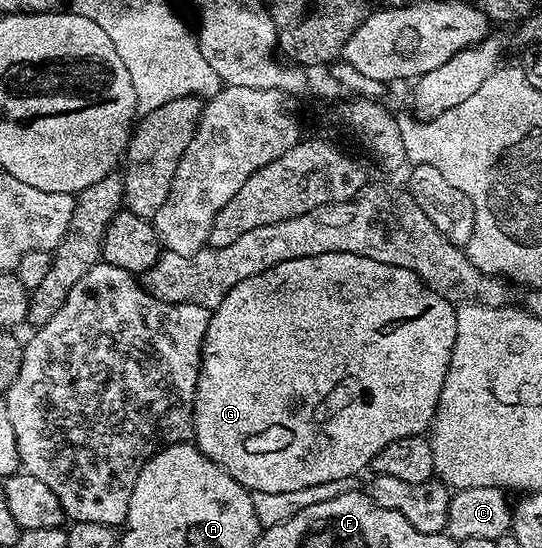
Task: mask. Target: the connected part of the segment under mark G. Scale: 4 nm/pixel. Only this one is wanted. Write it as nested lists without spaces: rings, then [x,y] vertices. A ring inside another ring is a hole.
[[[342,252],[286,260],[266,268],[266,272],[258,272],[258,276],[242,280],[242,284],[234,284],[226,292],[223,306],[211,311],[206,328],[194,404],[194,445],[250,492],[298,492],[298,488],[314,488],[314,484],[355,479],[355,474],[371,467],[374,456],[386,444],[394,444],[394,440],[406,436],[423,435],[431,427],[452,359],[456,312],[453,303],[438,296],[414,272],[394,264],[382,264],[382,260]]]

